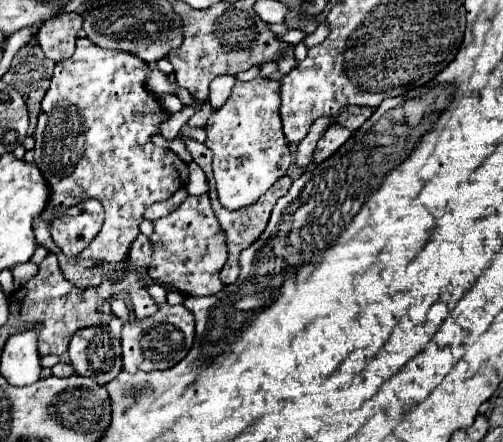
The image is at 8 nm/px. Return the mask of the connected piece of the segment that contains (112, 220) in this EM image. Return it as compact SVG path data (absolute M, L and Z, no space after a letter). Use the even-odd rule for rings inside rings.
M77 39L75 53L57 63L51 85L41 101L41 113L35 127L35 163L43 171L47 183L51 185L51 201L45 213L35 219L35 237L37 243L47 251L55 253L63 275L77 287L99 285L105 275L123 275L123 261L127 257L131 241L139 235L139 223L143 221L143 213L153 203L167 201L181 185L187 181L187 163L181 161L173 151L159 149L151 143L151 135L159 133L159 123L169 117L159 107L157 97L147 93L145 77L149 75L147 63L139 57L123 51L109 51L97 47L89 39ZM83 199L99 199L105 207L105 221L99 235L85 247L77 257L67 257L49 235L49 221L53 217L53 209L75 205Z

